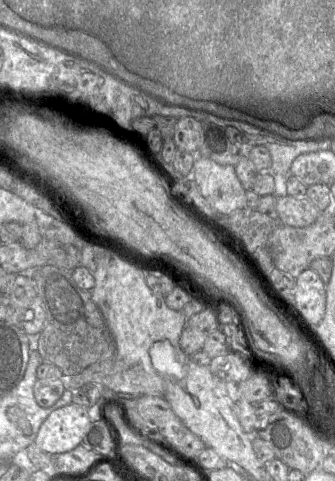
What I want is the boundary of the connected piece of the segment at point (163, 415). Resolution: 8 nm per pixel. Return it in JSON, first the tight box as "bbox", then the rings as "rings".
{"bbox":[123,397,206,458],"rings":[[[123,397],[128,416],[138,429],[157,430],[178,450],[193,458],[197,458],[206,448],[204,442],[176,416],[164,397]]]}

